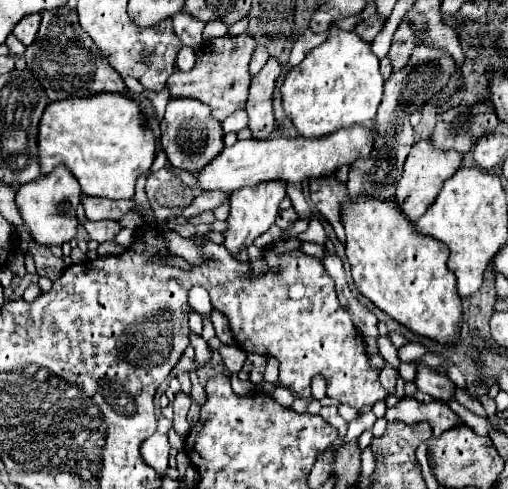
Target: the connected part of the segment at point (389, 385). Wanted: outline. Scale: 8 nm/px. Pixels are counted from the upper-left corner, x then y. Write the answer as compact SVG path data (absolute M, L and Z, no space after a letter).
M386 364L380 372L380 380L382 380L382 386L392 394L396 388L396 382L398 382L398 370L392 364Z

